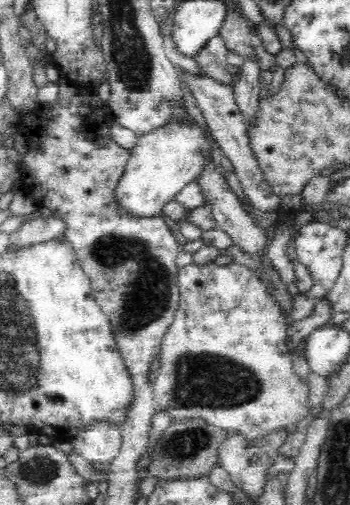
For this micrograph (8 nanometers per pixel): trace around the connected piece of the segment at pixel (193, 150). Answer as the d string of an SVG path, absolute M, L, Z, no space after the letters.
M177 123L164 126L139 138L136 145L130 150L131 156L126 162L125 171L113 188L113 199L117 201L117 207L125 214L139 218L163 216L163 206L167 202L171 202L183 190L184 186L197 178L197 174L202 168L202 162L199 159L201 158L199 155L201 147L199 146L206 143L208 145L208 139L203 135L200 127L193 131L193 129L177 125Z

